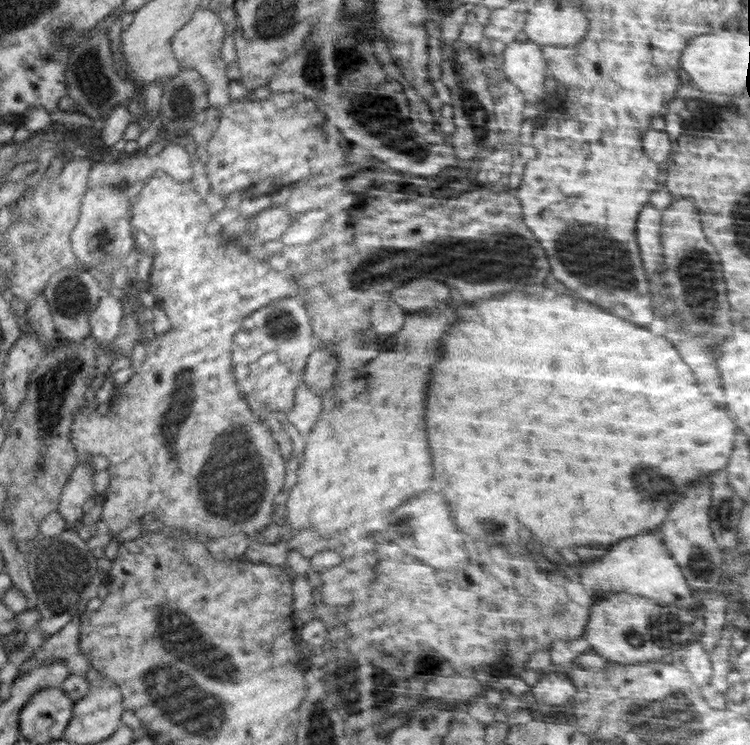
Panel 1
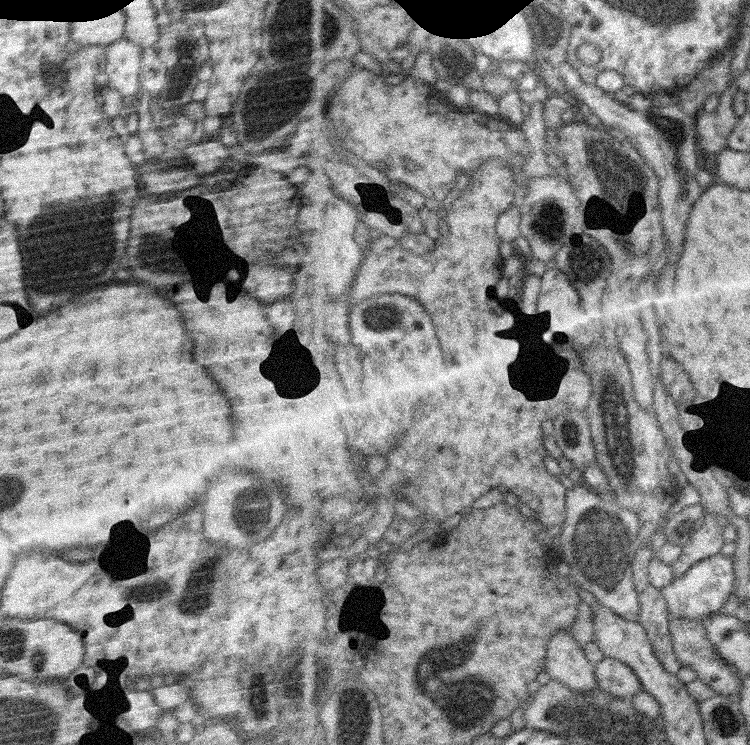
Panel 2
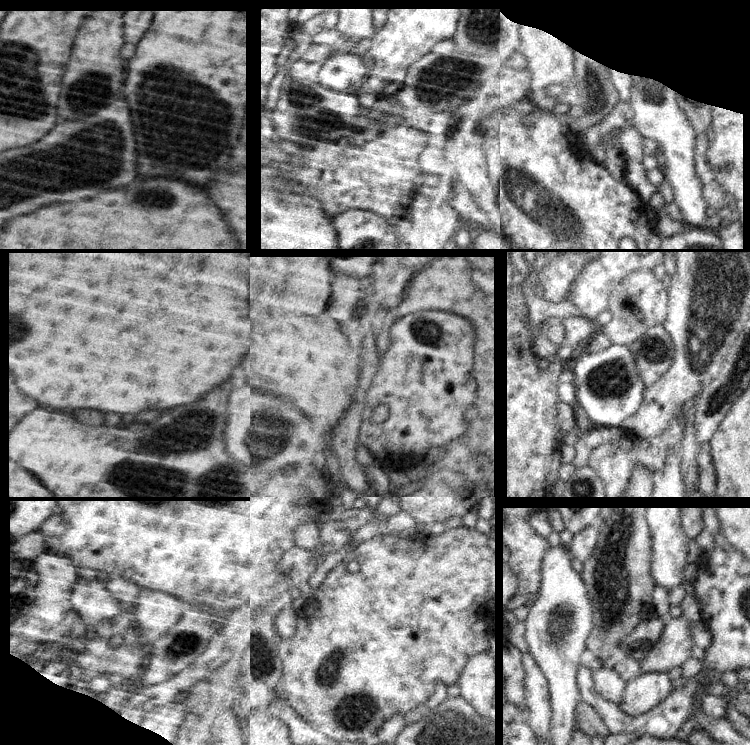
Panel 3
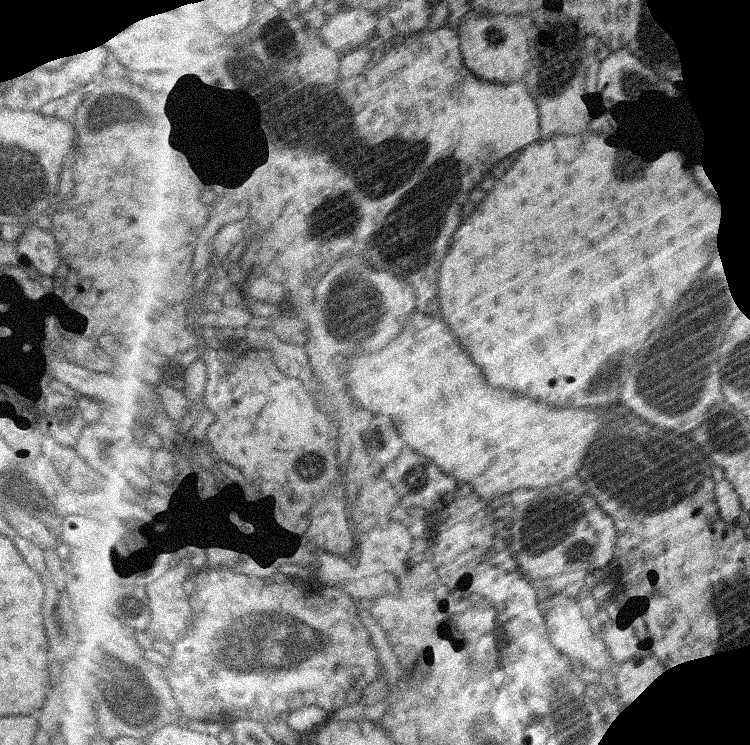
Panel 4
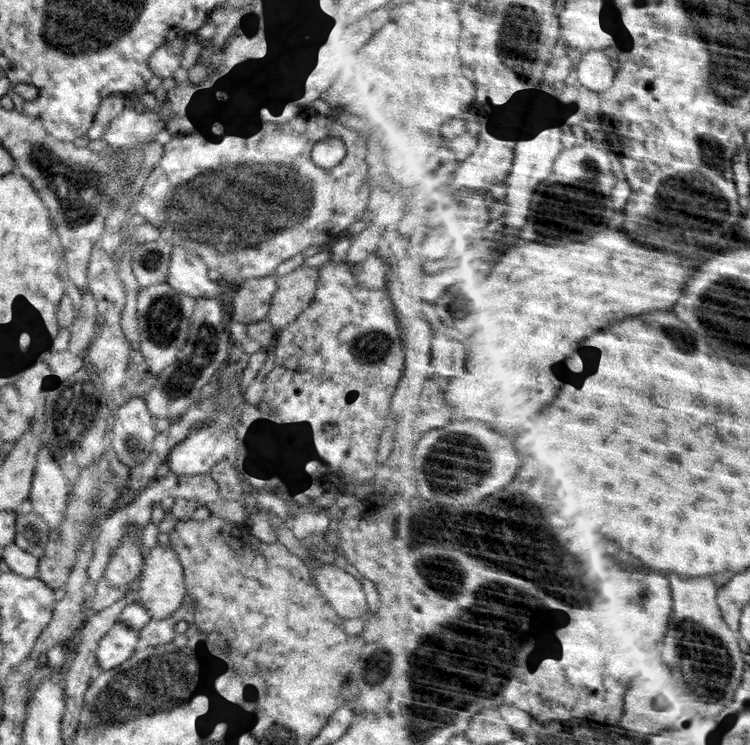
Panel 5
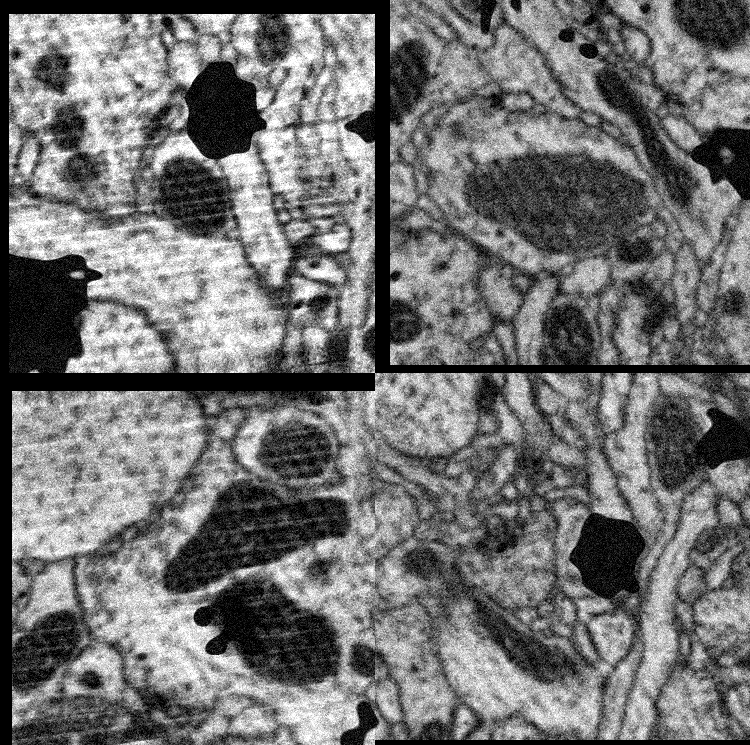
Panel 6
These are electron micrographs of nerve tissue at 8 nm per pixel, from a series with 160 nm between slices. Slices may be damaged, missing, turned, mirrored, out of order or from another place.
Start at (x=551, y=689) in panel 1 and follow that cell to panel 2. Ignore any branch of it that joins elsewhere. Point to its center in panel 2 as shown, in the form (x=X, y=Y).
(x=136, y=708)

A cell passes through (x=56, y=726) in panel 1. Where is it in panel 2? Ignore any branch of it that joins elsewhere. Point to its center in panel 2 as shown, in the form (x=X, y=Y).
(x=615, y=679)

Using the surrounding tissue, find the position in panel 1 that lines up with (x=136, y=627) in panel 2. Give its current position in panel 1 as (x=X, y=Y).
(x=534, y=623)

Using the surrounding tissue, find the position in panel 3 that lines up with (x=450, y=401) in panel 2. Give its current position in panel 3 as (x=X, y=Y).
(x=474, y=434)

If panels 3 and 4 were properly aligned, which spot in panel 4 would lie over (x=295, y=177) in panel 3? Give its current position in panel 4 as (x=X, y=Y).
(x=516, y=483)

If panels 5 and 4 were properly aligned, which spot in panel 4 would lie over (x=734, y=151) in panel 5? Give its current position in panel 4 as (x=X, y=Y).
(x=728, y=526)

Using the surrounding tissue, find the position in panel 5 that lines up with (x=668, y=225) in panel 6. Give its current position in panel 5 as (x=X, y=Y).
(x=115, y=226)

